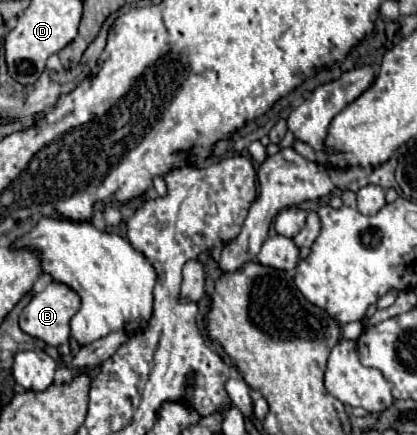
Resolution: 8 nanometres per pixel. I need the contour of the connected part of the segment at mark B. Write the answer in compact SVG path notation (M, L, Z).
M53 281L23 309L19 325L31 337L57 347L69 341L69 321L79 311L79 305L81 299L71 287Z

